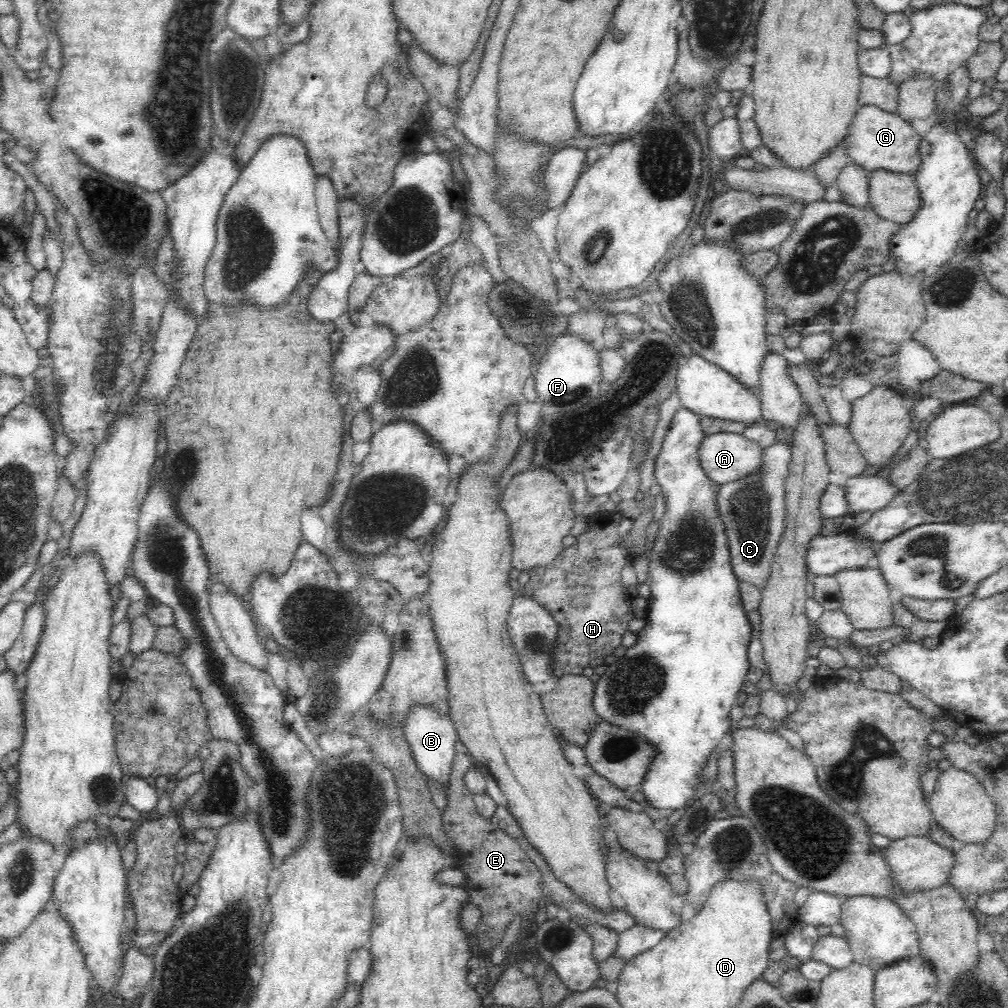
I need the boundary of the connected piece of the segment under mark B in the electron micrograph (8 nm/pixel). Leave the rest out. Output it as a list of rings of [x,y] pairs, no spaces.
[[[414,706],[410,710],[410,716],[406,720],[403,733],[419,771],[427,780],[431,780],[436,786],[439,786],[442,796],[448,799],[448,796],[450,796],[450,772],[452,772],[456,753],[453,740],[458,739],[450,716],[440,716],[431,708],[425,708],[425,706]]]

